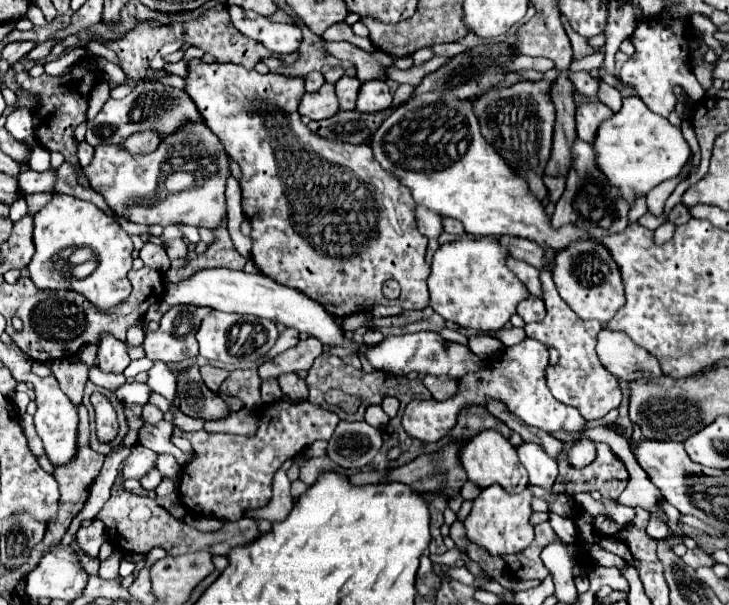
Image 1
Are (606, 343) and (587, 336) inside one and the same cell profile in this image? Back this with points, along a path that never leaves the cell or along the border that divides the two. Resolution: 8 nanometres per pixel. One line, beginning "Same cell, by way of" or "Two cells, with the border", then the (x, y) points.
Two cells, with the border (603, 326), (597, 337), (596, 353), (598, 354), (600, 365), (603, 365), (603, 368), (608, 370), (612, 377), (617, 377), (618, 380)

